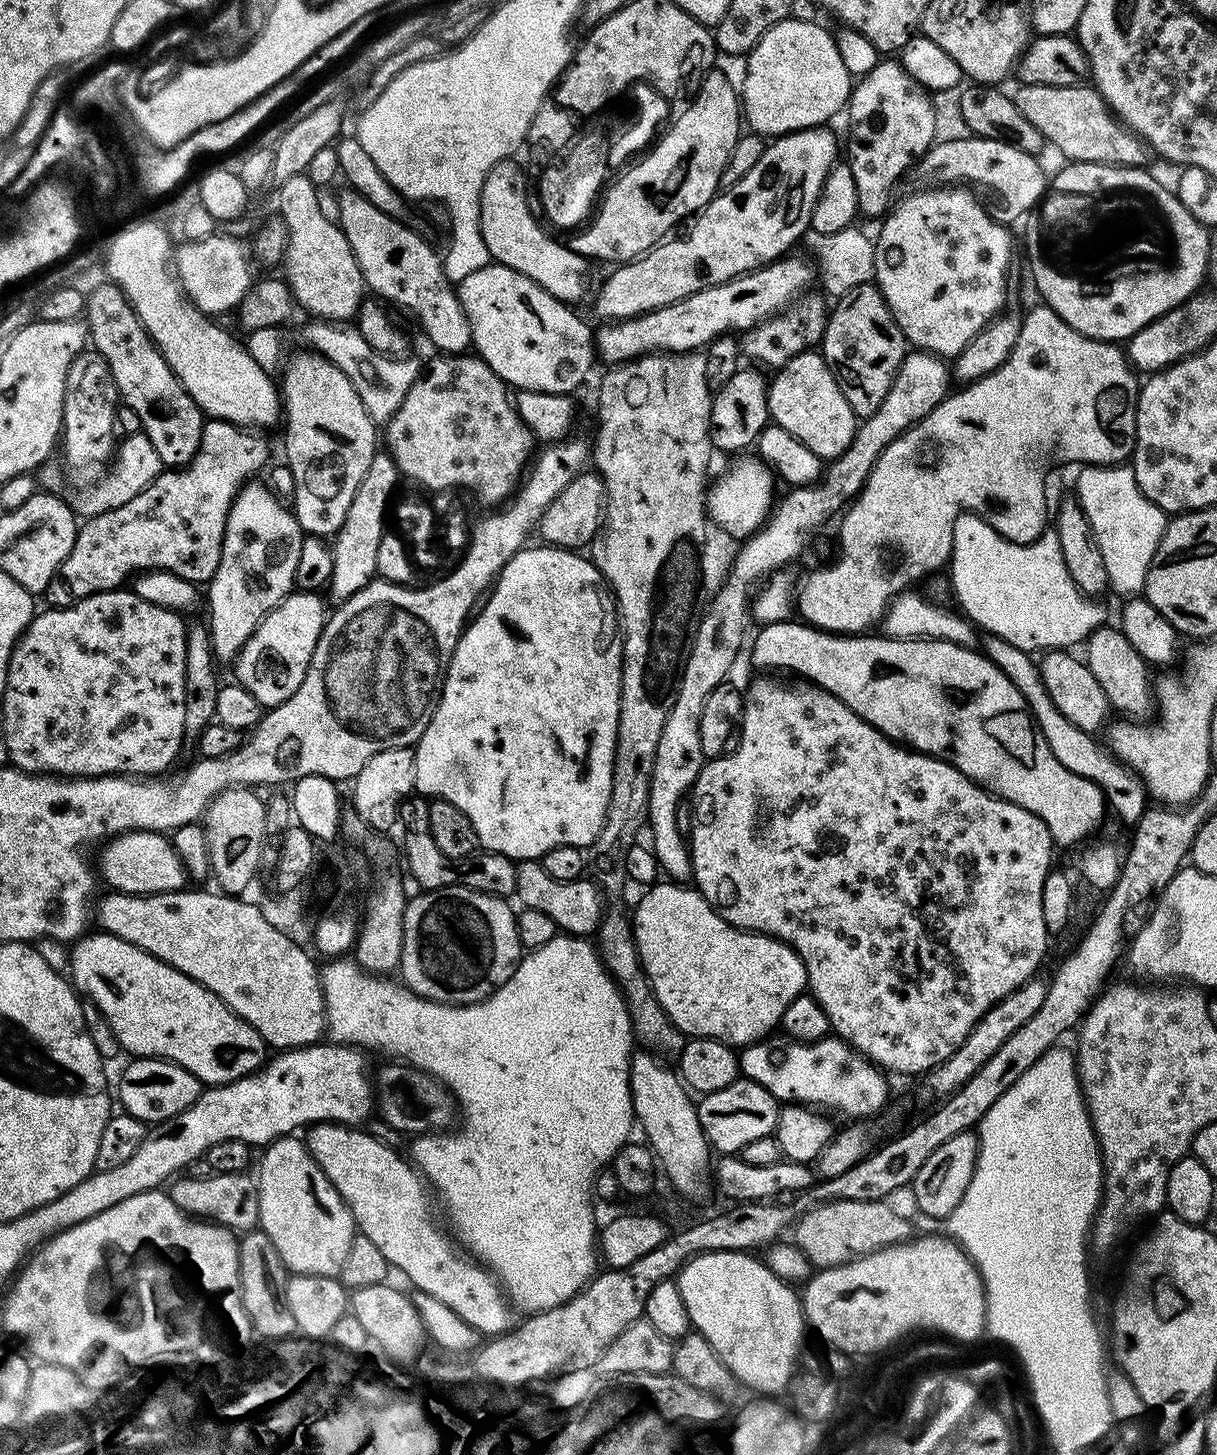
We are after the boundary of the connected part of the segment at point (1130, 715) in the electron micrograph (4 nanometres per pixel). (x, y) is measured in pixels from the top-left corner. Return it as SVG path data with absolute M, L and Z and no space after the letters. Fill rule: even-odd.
M1108 627L1097 628L1086 641L1086 647L1088 647L1086 663L1090 674L1098 678L1098 686L1102 686L1109 705L1115 711L1117 708L1121 717L1133 722L1147 721L1148 714L1154 710L1154 684L1151 679L1148 681L1149 665L1140 657L1138 650L1134 650L1134 646L1126 642L1124 633L1119 627Z

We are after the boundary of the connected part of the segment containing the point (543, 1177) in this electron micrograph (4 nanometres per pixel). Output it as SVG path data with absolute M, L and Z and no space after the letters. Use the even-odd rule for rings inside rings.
M557 934L550 942L546 942L546 946L531 949L521 959L515 974L477 1004L443 1004L437 1000L428 1000L403 983L395 984L392 978L363 971L352 958L329 959L325 963L328 965L325 968L323 965L319 973L320 983L324 986L326 1032L335 1043L355 1046L361 1050L373 1048L376 1052L389 1052L392 1055L389 1057L399 1058L411 1067L436 1077L452 1093L462 1117L458 1126L443 1132L417 1135L413 1139L416 1141L412 1144L410 1160L434 1192L436 1187L435 1195L438 1200L440 1195L440 1200L444 1203L444 1212L452 1223L451 1231L455 1239L496 1277L511 1307L521 1308L524 1314L545 1312L548 1308L565 1304L571 1296L579 1294L580 1289L597 1271L598 1224L596 1226L596 1216L592 1213L588 1196L590 1198L593 1195L593 1180L596 1179L597 1172L611 1165L618 1150L629 1143L631 1136L628 1135L632 1128L634 1132L632 1091L628 1085L628 1065L634 1055L632 1015L628 1012L623 992L612 979L612 973L604 967L599 951L593 945L591 948L588 943L584 938Z

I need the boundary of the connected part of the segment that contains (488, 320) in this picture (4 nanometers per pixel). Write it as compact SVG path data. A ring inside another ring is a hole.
M490 263L482 270L474 270L474 274L470 274L461 284L458 285L458 295L461 305L463 306L466 318L469 320L470 330L472 331L472 348L475 355L480 356L490 366L490 370L494 370L494 374L498 374L498 378L502 378L504 383L513 389L519 390L524 394L547 394L550 396L562 396L572 394L576 387L583 382L588 376L588 371L592 368L592 360L594 361L594 328L588 325L582 317L576 312L571 312L569 305L563 300L554 298L542 286L538 286L528 276L518 274L514 270L510 270L505 264Z

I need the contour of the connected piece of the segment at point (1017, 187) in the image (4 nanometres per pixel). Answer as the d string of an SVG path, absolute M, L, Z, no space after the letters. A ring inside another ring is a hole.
M944 140L933 143L932 147L916 161L917 185L920 186L976 186L981 184L996 195L994 215L1001 222L1016 220L1034 209L1046 196L1046 176L1033 153L1023 152L1005 140Z

